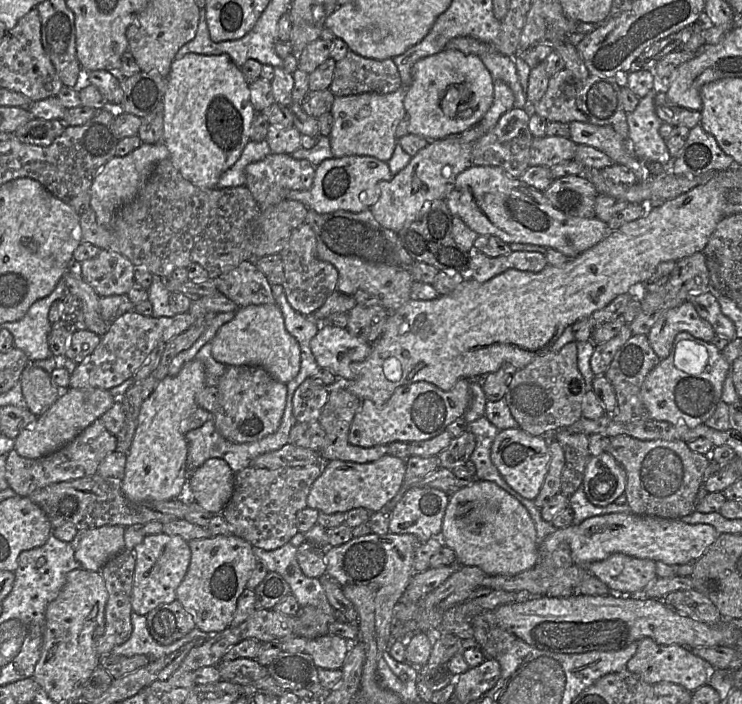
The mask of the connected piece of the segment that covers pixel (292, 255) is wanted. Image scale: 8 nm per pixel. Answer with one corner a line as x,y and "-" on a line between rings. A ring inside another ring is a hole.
307,223
295,228
287,246
280,252
284,265
284,280
282,283
287,300
297,312
312,316
320,308
328,296
337,290
339,273
330,264
318,258
316,235

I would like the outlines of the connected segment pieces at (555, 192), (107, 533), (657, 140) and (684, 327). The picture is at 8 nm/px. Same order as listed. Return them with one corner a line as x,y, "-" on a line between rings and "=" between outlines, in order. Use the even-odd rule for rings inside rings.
583,175
563,176
542,192
548,201
563,213
581,218
594,218
598,192
=
105,525
80,530
71,542
75,549
75,559
85,570
101,571
107,561
125,550
125,528
120,525
=
655,89
639,100
636,109
627,113
628,137
633,146
635,156
651,165
666,165
671,155
666,147
666,141
660,136
659,128
663,123
655,112
=
685,301
665,312
647,337
653,351
662,360
670,355
678,333
684,331
705,342
711,342
716,336
712,325
699,315
691,302

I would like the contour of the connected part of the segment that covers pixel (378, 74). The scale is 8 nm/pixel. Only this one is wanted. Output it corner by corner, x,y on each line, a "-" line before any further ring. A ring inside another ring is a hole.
352,50
336,62
333,81
329,87
335,96
363,93
388,94
402,87
399,70
393,59
376,60

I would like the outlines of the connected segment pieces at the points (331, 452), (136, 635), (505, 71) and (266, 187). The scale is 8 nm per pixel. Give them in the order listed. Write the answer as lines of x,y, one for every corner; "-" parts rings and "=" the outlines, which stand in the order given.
344,384
331,388
328,401
322,409
318,420
325,431
325,444
320,451
322,462
341,460
353,463
371,463
387,455
388,446
362,448
354,446
349,442
351,423
361,402
357,396
345,388
=
134,612
131,614
131,623
132,623
132,634
131,637
123,644
116,646
111,652
118,656
124,656
124,657
132,657
135,655
145,655
149,657
150,661
155,661
157,659
160,659
162,657
165,657
172,652
178,650
185,644
191,642
191,641
197,641
197,642
205,642
209,638
209,636
213,634
207,634
205,632
200,631
196,627
194,630
192,630
190,633
188,633
183,638
173,642
169,645
162,645
156,642
152,636
149,633
149,630
147,628
146,623
146,617
144,615
139,615
=
496,51
488,52
479,57
490,72
492,79
502,80
512,90
515,96
515,107
529,109
529,104
519,82
513,59
=
270,153
264,159
250,163
246,166
245,186
250,190
260,209
266,209
286,199
287,193
291,190
309,190
312,187
315,173
316,167
308,160
295,159
289,154

